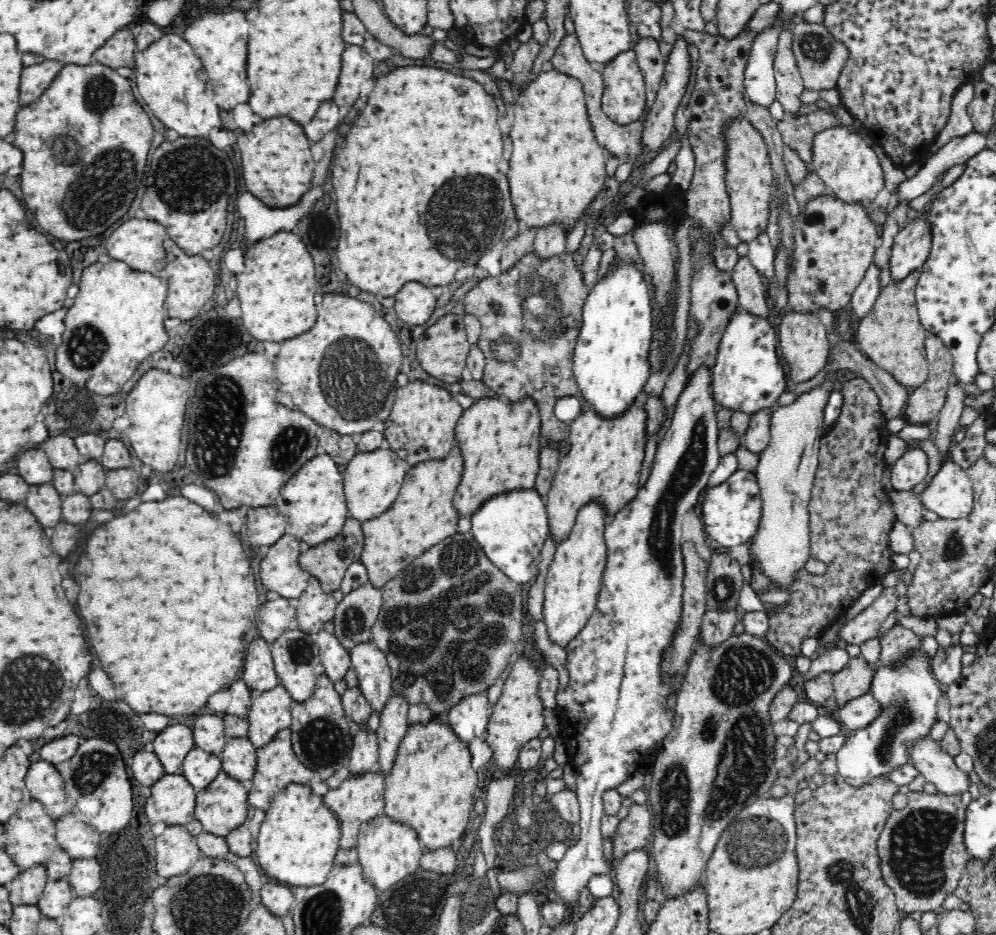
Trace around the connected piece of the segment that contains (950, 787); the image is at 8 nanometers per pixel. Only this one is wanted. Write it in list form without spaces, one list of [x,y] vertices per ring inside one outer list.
[[[924,736],[922,740],[916,740],[910,746],[909,752],[911,764],[921,773],[927,782],[936,786],[939,793],[942,794],[964,794],[970,788],[969,774],[964,773],[954,761],[954,758],[942,750],[941,744],[936,742],[930,736]]]

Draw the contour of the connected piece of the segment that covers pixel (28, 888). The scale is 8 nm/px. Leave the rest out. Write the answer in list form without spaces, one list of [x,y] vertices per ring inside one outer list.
[[[37,864],[23,869],[14,880],[4,886],[8,888],[9,899],[13,905],[36,905],[48,880],[50,879],[45,865]]]

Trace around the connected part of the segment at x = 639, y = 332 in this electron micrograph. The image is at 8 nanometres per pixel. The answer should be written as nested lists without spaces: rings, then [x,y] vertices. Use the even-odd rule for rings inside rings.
[[[618,261],[615,264],[615,267],[608,269],[606,272],[606,276],[598,282],[594,286],[594,288],[589,290],[588,296],[586,297],[585,303],[582,307],[582,326],[580,332],[578,333],[577,343],[575,344],[573,350],[573,373],[574,378],[576,379],[576,383],[578,383],[578,390],[582,398],[585,398],[588,401],[589,408],[594,409],[594,411],[598,412],[599,416],[603,418],[607,418],[607,420],[614,420],[614,418],[618,416],[622,416],[621,414],[624,411],[629,409],[629,406],[636,400],[638,400],[638,396],[643,395],[642,388],[646,384],[647,379],[650,376],[650,365],[649,365],[649,350],[650,343],[653,339],[654,333],[654,324],[653,320],[653,306],[652,300],[650,300],[650,291],[649,285],[645,280],[645,274],[641,272],[634,263],[624,263],[624,261]]]

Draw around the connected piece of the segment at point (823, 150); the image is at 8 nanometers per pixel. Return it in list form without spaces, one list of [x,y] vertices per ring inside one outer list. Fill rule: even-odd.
[[[844,125],[827,128],[818,132],[814,138],[812,148],[814,172],[822,178],[829,194],[834,193],[844,203],[867,204],[885,188],[885,175],[869,140]]]

